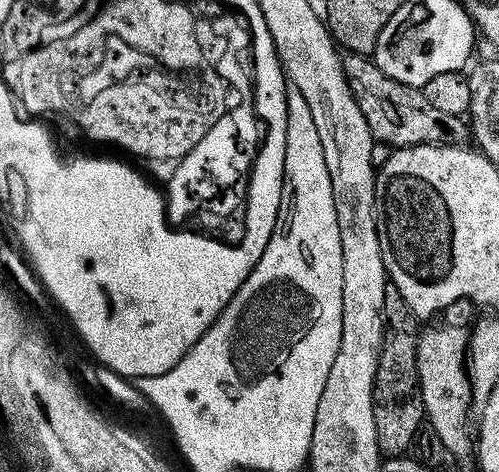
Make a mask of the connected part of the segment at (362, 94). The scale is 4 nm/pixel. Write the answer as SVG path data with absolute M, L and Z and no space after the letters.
M347 53L342 64L352 96L358 101L375 143L402 149L410 146L459 146L469 141L472 132L462 116L445 113L433 106L423 89L392 80L367 55Z

